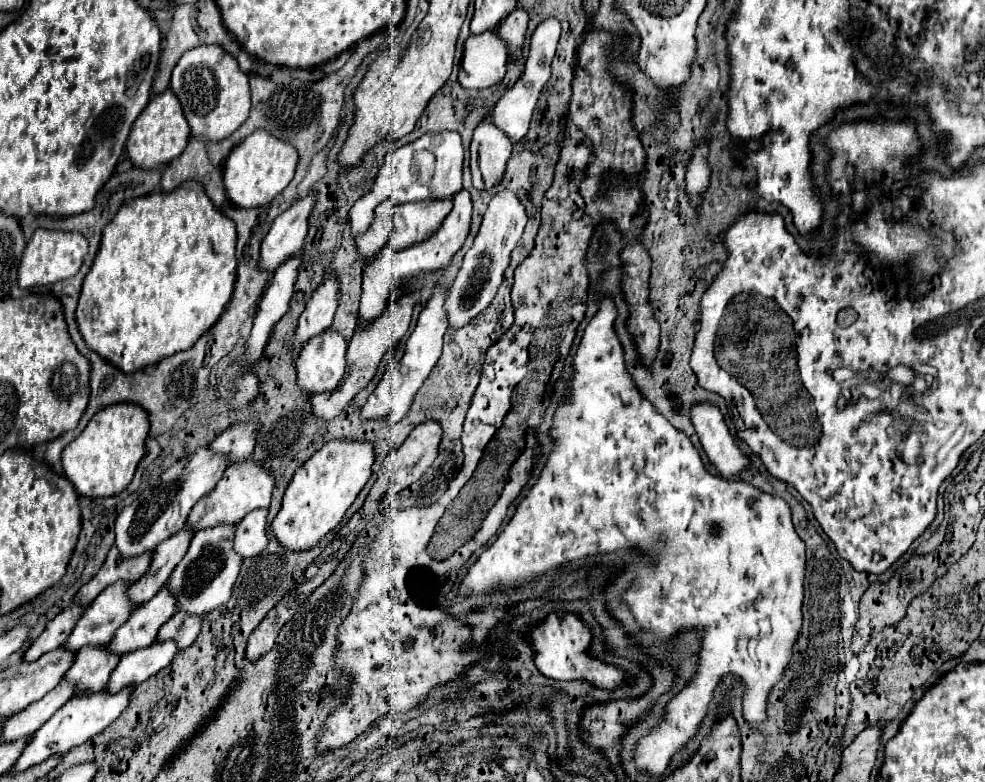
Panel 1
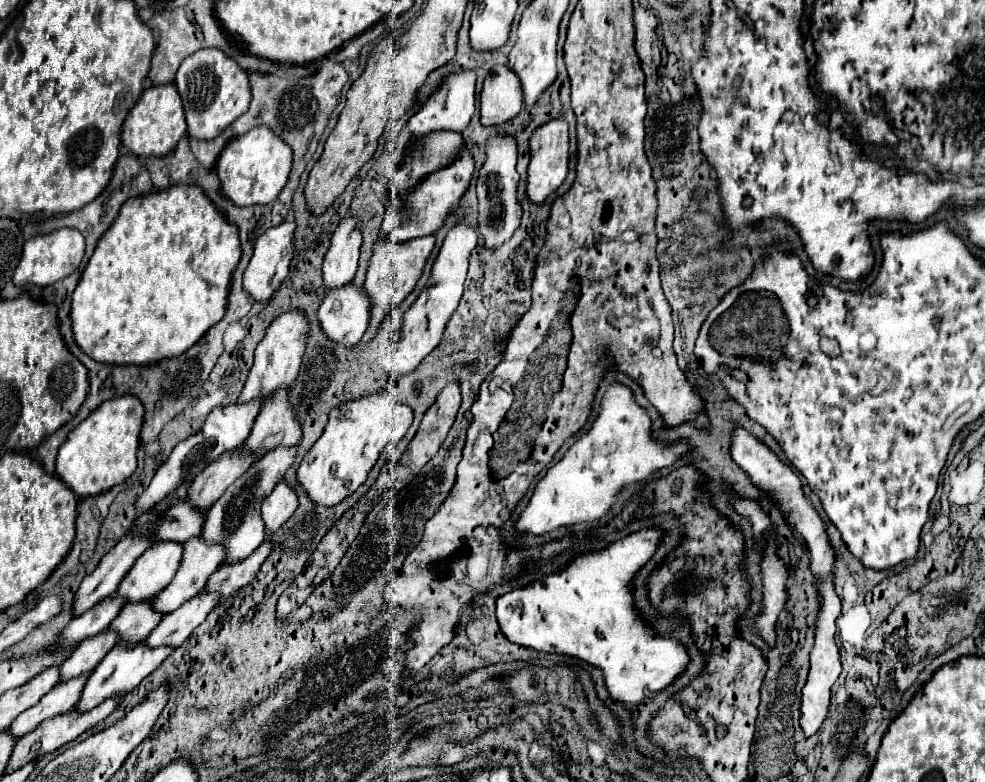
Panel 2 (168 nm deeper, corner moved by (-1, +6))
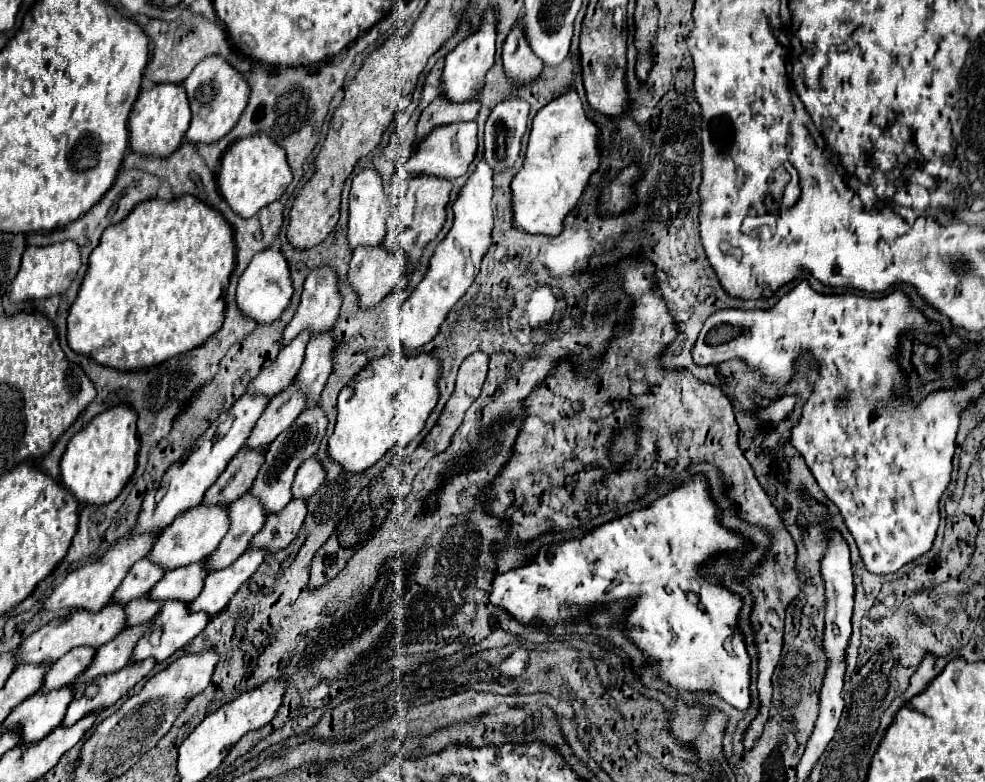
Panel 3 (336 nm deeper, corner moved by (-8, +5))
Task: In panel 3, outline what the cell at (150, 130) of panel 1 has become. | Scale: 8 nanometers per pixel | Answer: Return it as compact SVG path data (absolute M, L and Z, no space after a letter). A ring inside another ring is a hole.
M156 84L152 90L140 92L140 96L134 104L134 110L128 118L130 148L144 156L164 158L182 144L188 128L190 128L190 108L188 108L188 98L186 98L184 86Z

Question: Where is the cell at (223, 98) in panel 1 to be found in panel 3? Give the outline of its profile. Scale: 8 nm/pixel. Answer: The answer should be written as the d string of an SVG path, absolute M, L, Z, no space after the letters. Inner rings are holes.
M206 56L202 62L198 62L192 74L184 80L184 88L192 108L192 124L186 132L186 140L194 144L224 138L236 126L250 100L250 86L244 74L228 64L222 56Z

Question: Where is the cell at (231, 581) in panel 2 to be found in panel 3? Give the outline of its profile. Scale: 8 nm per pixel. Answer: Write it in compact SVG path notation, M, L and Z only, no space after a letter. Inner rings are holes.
M306 500L304 502L288 502L288 506L276 514L276 518L268 518L262 526L260 534L252 538L250 550L268 550L272 556L278 550L284 550L298 534L306 516Z

